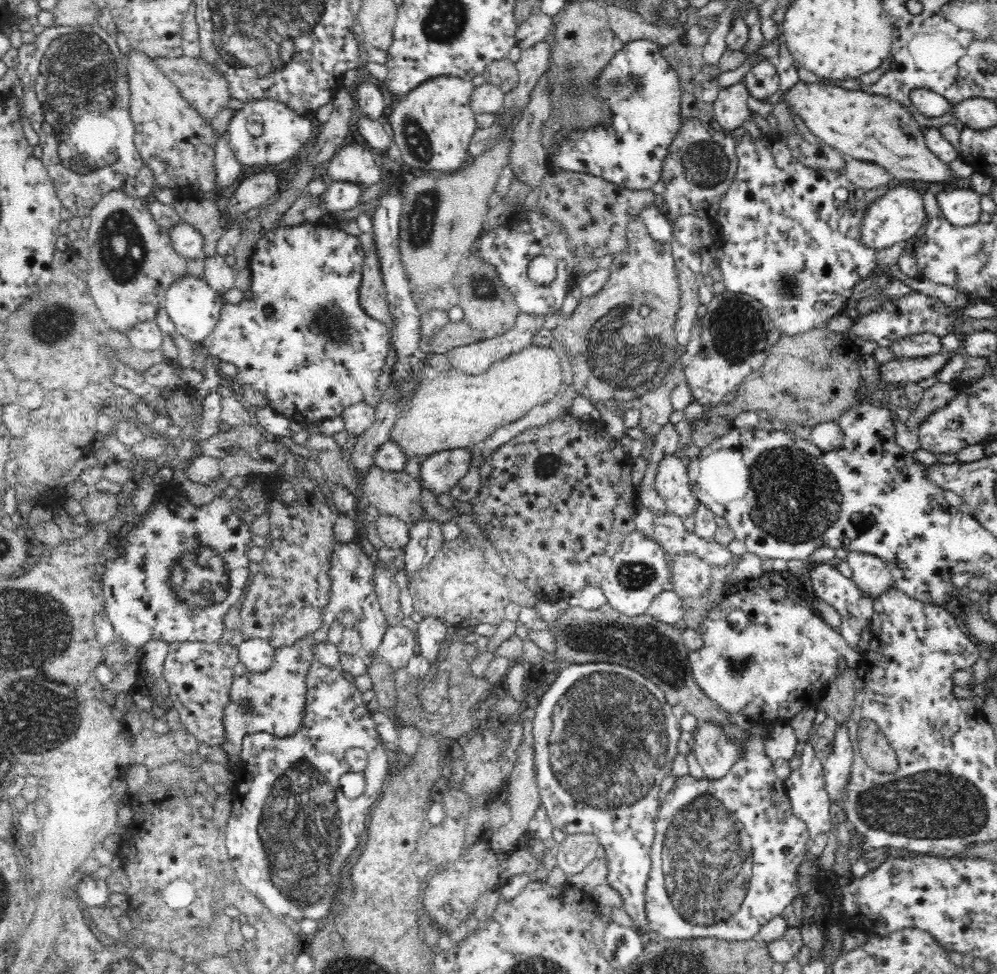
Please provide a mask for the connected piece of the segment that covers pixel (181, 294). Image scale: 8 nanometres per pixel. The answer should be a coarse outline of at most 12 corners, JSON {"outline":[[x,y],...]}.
{"outline":[[186,275],[163,307],[177,334],[200,346],[218,324],[222,294]]}

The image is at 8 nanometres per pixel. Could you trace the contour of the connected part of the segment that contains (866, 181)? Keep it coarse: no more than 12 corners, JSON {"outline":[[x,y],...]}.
{"outline":[[847,157],[847,177],[870,192],[895,182],[879,164]]}

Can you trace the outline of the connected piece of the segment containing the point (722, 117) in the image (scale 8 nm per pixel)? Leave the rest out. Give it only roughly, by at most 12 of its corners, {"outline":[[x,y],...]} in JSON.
{"outline":[[740,80],[712,102],[715,119],[729,131],[749,118],[750,98]]}

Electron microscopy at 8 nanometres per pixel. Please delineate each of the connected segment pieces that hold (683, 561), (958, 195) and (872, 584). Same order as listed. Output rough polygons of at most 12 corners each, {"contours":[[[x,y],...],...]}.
{"contours":[[[690,553],[669,554],[677,594],[698,598],[712,567]],[[944,188],[936,195],[940,217],[954,226],[979,222],[981,194]],[[850,551],[851,579],[875,599],[894,587],[883,558]]]}

